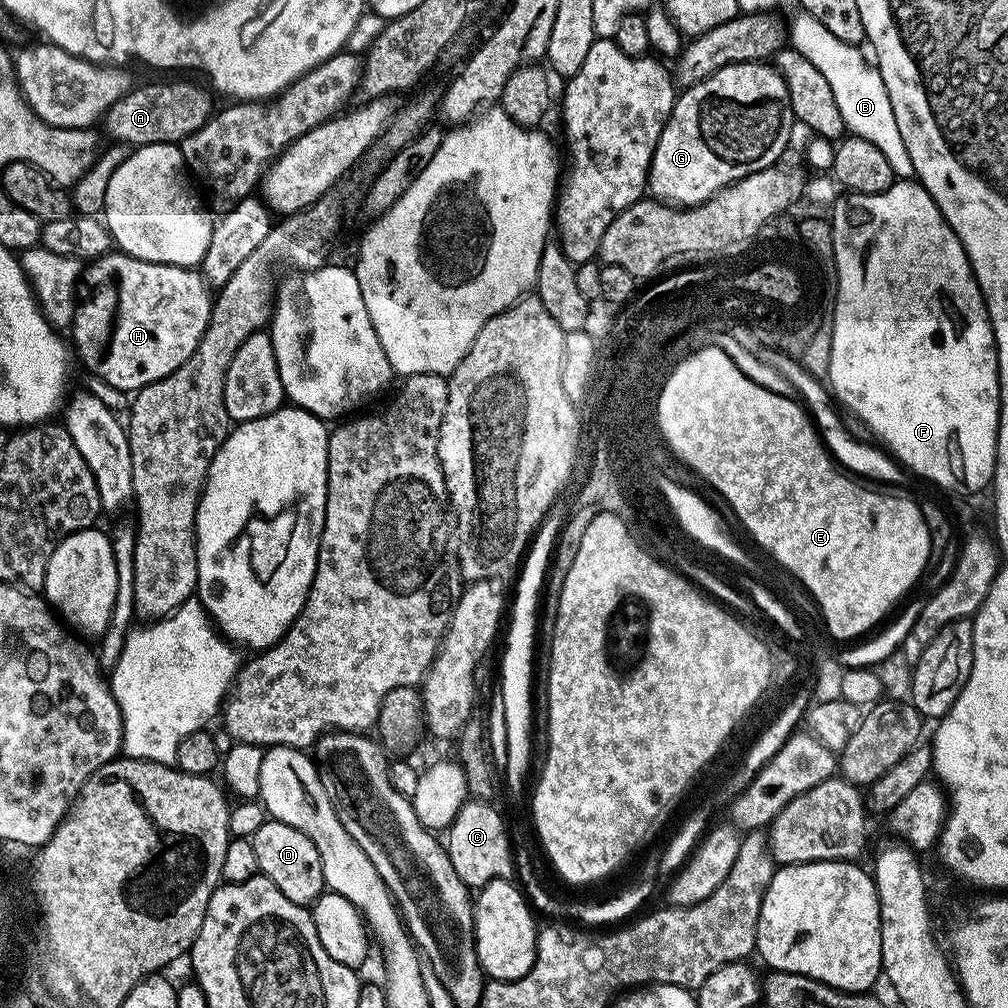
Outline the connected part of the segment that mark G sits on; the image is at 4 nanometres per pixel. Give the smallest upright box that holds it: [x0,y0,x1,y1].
[648,63,794,206]

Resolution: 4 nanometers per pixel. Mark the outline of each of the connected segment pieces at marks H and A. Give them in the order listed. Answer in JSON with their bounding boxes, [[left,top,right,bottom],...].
[[70,250,213,393],[102,80,214,146]]

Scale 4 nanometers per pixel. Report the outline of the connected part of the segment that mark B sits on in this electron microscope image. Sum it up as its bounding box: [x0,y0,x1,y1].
[790,10,915,178]

